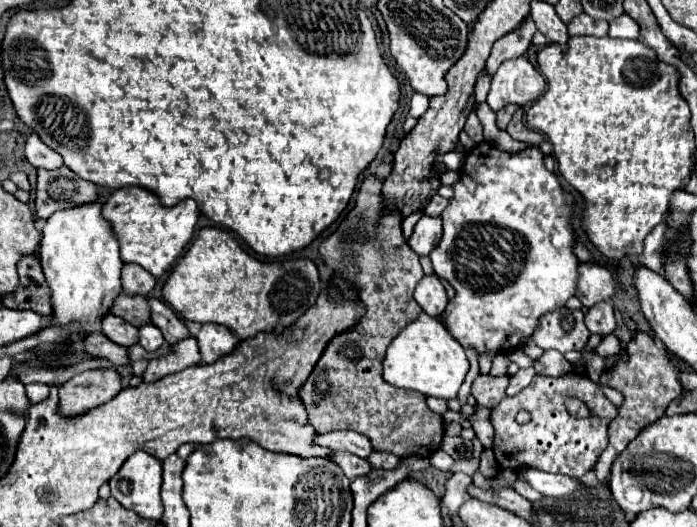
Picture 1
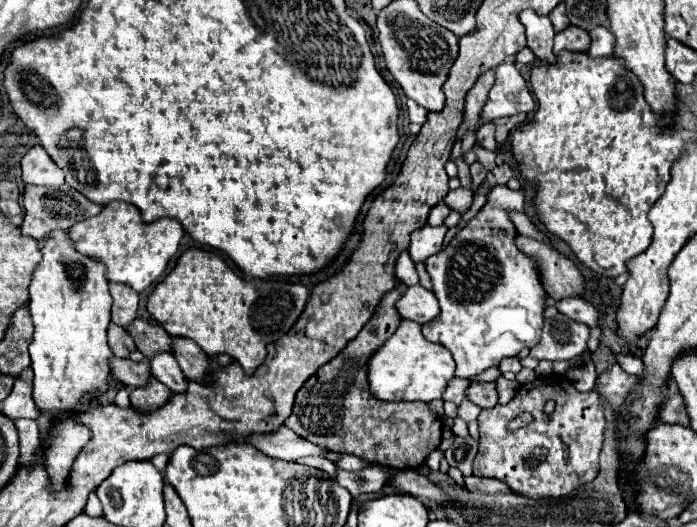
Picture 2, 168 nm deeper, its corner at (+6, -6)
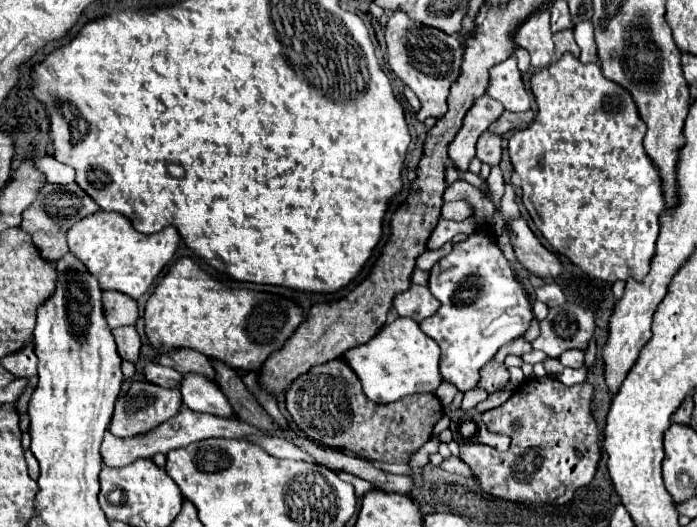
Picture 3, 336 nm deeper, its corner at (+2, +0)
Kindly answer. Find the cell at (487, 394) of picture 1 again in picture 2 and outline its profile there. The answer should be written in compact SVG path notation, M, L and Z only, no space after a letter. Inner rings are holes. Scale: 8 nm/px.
M472 383L466 389L466 395L472 403L476 403L482 409L490 409L498 403L498 393L494 383Z

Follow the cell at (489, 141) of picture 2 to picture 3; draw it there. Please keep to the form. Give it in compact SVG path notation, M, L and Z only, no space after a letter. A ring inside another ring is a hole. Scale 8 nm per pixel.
M484 131L480 135L480 141L476 145L476 157L482 163L488 165L498 165L500 163L500 155L502 155L502 139L490 131Z

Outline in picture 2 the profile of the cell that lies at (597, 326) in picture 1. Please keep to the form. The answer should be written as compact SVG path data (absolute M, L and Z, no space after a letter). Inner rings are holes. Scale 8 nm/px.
M568 297L568 299L560 299L554 305L562 315L578 321L578 323L586 323L588 327L596 327L598 323L598 311L584 299L580 297Z

